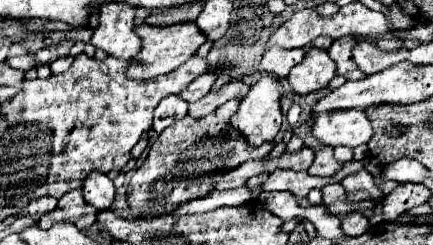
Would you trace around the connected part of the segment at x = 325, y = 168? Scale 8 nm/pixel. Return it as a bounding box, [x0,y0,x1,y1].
[309,146,343,176]

